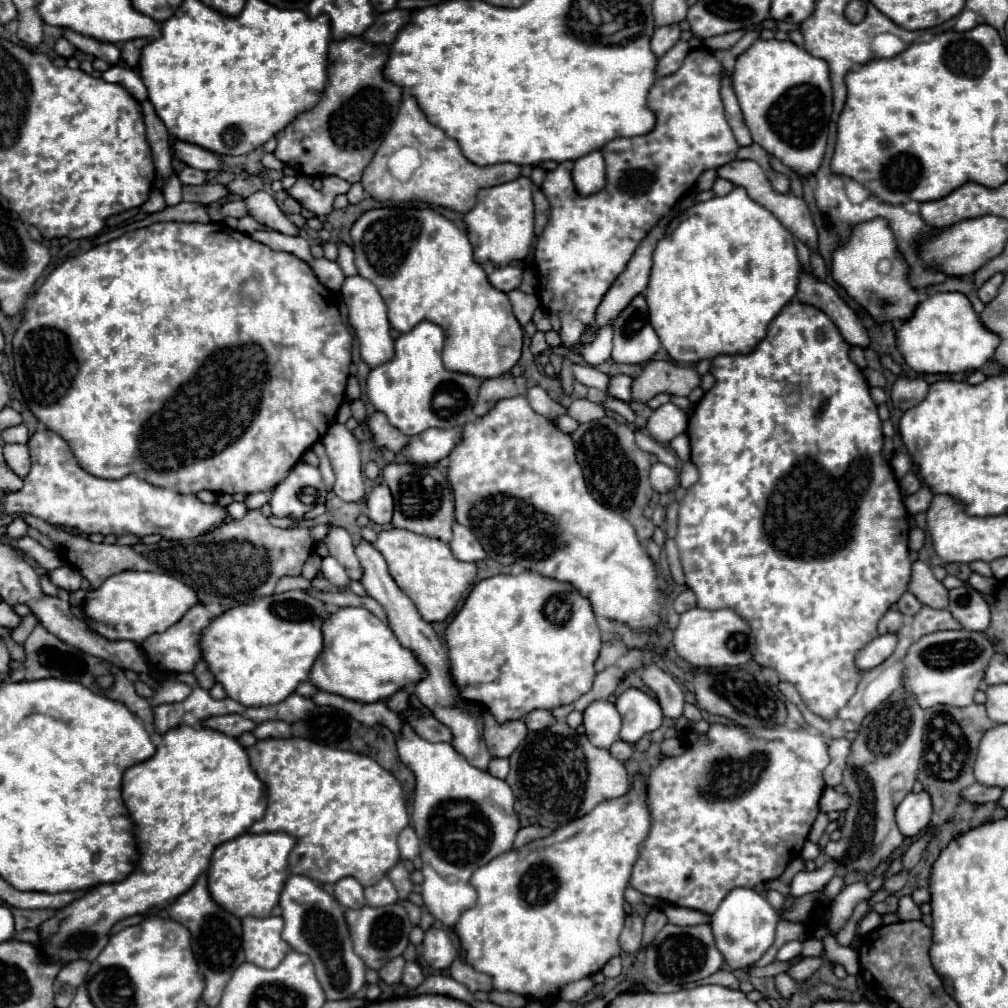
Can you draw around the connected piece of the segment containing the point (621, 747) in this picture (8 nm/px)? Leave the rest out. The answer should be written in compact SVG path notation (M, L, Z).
M616 741L610 749L608 749L618 761L626 761L630 755L632 755L632 751L634 751L634 747L630 745L630 743L624 743L624 741Z

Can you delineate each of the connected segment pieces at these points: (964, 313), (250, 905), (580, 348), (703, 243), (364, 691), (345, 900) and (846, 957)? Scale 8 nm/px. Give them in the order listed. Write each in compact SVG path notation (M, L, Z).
M962 293L930 295L928 299L918 303L912 319L906 319L896 329L896 345L908 367L916 373L928 375L952 375L980 369L988 359L992 359L998 341L998 335L994 335L980 323L968 297Z
M244 833L236 839L216 847L212 861L210 861L210 869L208 869L208 891L210 891L212 899L216 899L216 903L220 903L220 907L224 907L224 911L232 911L232 915L236 915L238 919L242 919L246 915L268 917L272 913L272 907L278 903L280 891L288 877L286 859L288 859L288 853L292 851L294 843L296 843L296 839L288 833L262 833L262 835Z
M694 49L684 59L682 67L668 75L658 77L648 93L648 109L656 115L656 125L648 135L614 139L602 147L606 161L606 185L598 193L580 195L572 181L572 161L560 163L554 171L548 171L540 191L550 201L550 219L538 237L534 261L540 273L540 303L548 315L558 315L562 323L562 347L570 353L578 353L588 365L596 367L610 359L612 351L612 325L598 327L590 341L582 341L586 329L594 327L596 309L616 281L616 277L626 269L628 259L636 251L642 237L664 217L670 207L686 193L695 190L700 173L708 169L718 169L736 159L738 143L734 135L730 137L730 125L724 117L724 107L720 99L720 61L706 49Z
M734 187L724 197L696 203L672 223L654 249L650 283L644 291L652 327L662 347L678 363L698 363L718 355L754 351L756 343L764 339L768 323L796 295L800 263L792 233L770 211L752 201L742 187Z
M342 607L330 613L322 623L322 635L324 651L310 669L310 683L320 691L342 695L360 703L374 703L388 699L398 689L414 685L426 675L412 651L404 649L390 627L368 609Z
M344 877L334 887L334 897L340 905L350 909L360 909L366 905L364 901L364 887L354 877Z
M828 935L822 943L824 943L824 949L826 949L830 961L842 965L848 975L858 975L858 955L854 949L838 945L834 935Z

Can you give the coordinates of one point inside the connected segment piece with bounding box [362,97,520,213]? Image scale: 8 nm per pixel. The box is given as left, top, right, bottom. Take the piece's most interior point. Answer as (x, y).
(417, 163)

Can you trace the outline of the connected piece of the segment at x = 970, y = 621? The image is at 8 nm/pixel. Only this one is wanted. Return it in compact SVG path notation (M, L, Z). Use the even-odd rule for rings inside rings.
M964 585L958 589L948 591L950 593L950 613L954 619L968 631L986 631L990 625L990 607L984 601L984 597Z

